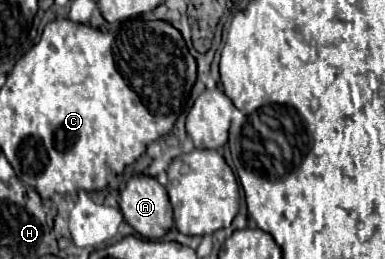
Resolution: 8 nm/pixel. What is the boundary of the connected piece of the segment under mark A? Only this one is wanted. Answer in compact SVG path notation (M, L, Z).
M132 176L126 182L118 204L124 220L144 238L160 240L170 228L176 228L168 194L152 176Z

